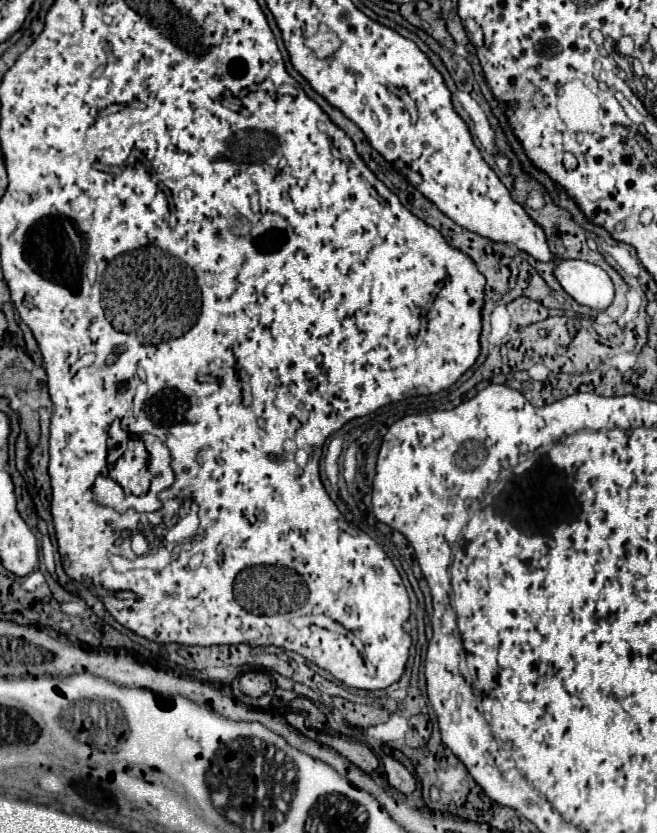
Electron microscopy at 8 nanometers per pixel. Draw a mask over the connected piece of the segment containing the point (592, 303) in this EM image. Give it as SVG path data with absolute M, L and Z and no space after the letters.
M568 259L556 265L556 277L564 291L580 305L608 309L614 299L614 285L608 273L588 261Z

